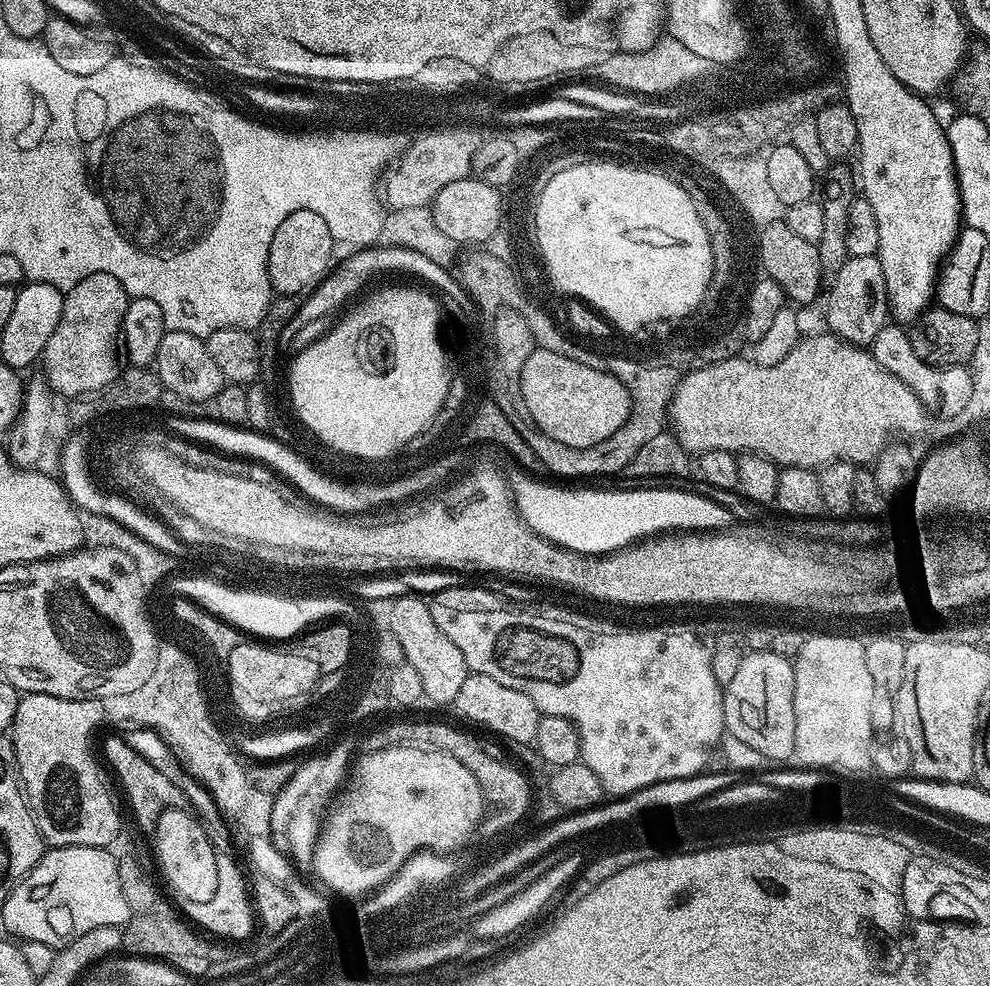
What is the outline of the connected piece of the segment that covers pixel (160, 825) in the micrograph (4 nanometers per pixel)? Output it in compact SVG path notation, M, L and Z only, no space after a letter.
M187 807L165 808L158 818L154 841L156 860L168 884L180 895L181 901L208 902L218 885L217 849L212 849L212 836Z

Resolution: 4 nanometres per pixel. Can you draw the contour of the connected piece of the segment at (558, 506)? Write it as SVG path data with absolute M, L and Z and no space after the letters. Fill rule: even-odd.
M518 474L518 482L510 482L516 509L539 536L575 552L607 554L665 532L719 532L731 529L734 524L730 510L708 496L686 489L641 486L603 492L600 488L559 488L542 481Z

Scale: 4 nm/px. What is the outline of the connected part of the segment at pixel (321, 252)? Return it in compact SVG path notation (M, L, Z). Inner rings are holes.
M294 210L294 214L280 217L268 251L268 281L277 297L310 293L329 275L333 264L330 226L326 226L322 214L314 210Z

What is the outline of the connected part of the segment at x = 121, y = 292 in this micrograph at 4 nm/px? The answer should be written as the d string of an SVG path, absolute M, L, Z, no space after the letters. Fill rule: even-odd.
M95 272L82 278L78 282L78 286L74 286L70 291L64 293L62 318L58 318L58 326L54 330L54 334L50 334L50 342L46 342L42 357L42 365L44 364L42 376L53 393L87 394L90 390L107 388L116 379L118 369L121 367L121 357L118 355L118 345L122 340L120 327L124 321L129 299L128 292L122 286L122 282L118 282L118 278L101 272Z

